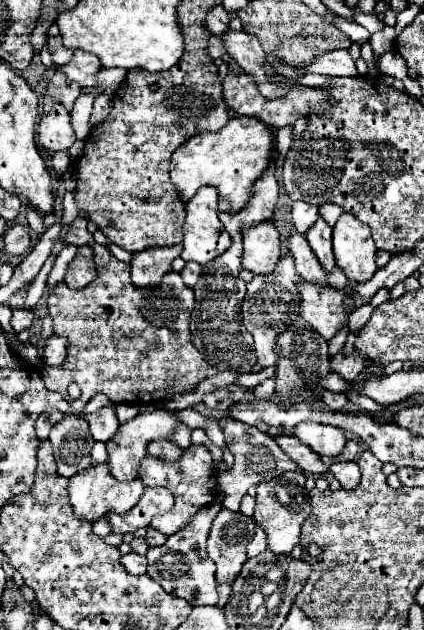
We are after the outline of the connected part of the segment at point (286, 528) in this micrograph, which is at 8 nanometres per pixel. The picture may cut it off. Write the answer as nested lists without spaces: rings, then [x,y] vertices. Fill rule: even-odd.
[[[288,471],[288,477],[280,475],[280,477],[274,477],[270,483],[262,481],[258,485],[254,519],[266,531],[268,549],[276,555],[290,555],[294,545],[300,541],[302,523],[306,521],[306,517],[312,515],[312,503],[310,503],[304,483],[306,483],[306,477],[302,471]],[[286,485],[288,485],[288,489],[286,489]]]

